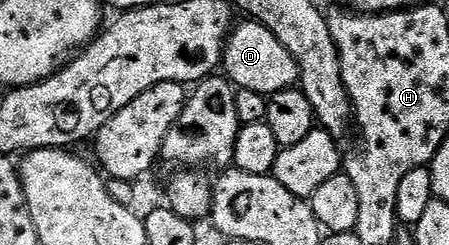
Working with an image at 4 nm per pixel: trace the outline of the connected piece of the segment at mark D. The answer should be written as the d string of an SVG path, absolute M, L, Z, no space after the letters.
M242 20L239 26L237 23L231 29L224 51L224 74L237 89L267 96L298 86L298 65L292 60L288 48L276 40L272 31L253 20Z

